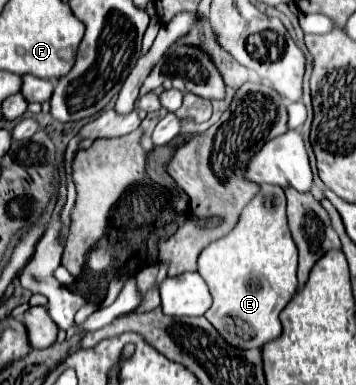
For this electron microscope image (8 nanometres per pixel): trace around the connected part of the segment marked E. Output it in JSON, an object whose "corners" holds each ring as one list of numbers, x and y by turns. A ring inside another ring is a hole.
{"corners":[[262,184,260,192,242,210,238,224,224,238,210,242,200,252,198,274,208,284,214,300,204,316,230,346,242,350,264,346,282,332,278,314,298,288,296,264,298,250,286,222,284,190]]}

